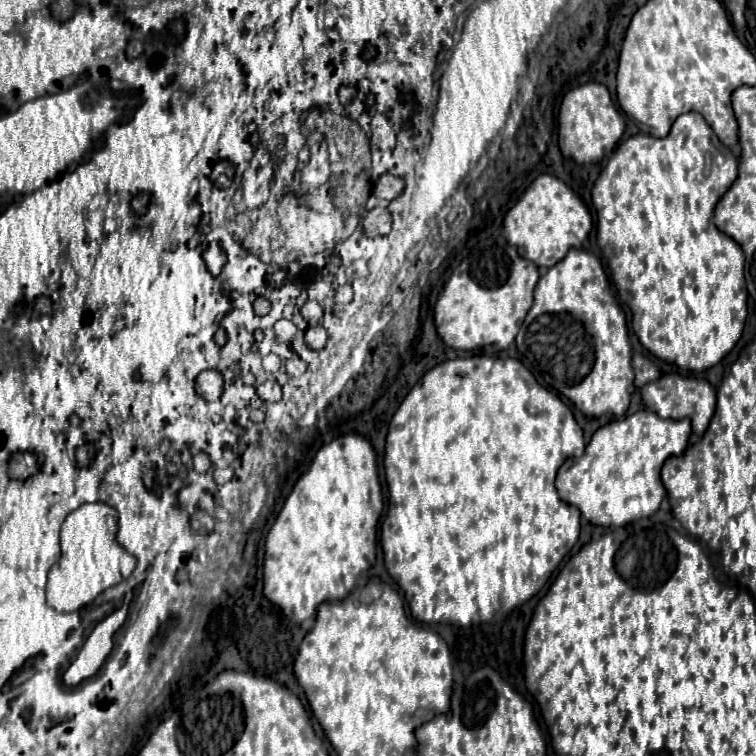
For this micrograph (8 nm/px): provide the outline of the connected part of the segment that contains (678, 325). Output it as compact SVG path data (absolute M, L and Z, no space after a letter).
M687 112L687 114L681 114L673 122L671 132L665 138L635 134L635 136L629 136L627 140L623 140L617 146L617 150L611 154L609 162L601 170L601 174L595 180L593 190L591 190L591 200L597 210L597 244L603 252L603 258L607 260L607 266L611 270L611 278L613 278L617 292L623 294L623 298L631 310L631 326L633 326L635 334L639 336L641 344L649 352L653 352L657 358L661 358L669 364L675 364L681 370L701 372L701 370L715 366L735 346L735 342L741 338L741 332L743 332L743 324L745 324L745 316L747 316L747 290L745 290L745 280L743 280L743 262L745 262L743 250L739 248L739 244L735 240L731 240L727 234L719 232L719 228L715 228L715 224L711 224L713 208L719 202L719 196L723 196L723 192L727 192L727 188L735 182L735 176L737 176L737 158L733 156L733 152L725 144L719 142L719 138L713 134L711 126L705 122L703 116L699 116L697 112Z

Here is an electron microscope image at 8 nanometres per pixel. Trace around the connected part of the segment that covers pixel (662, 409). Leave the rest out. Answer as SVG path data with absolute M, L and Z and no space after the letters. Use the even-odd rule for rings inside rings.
M663 374L657 380L645 384L641 390L641 400L643 404L653 410L655 414L663 416L663 418L673 418L673 420L681 420L681 418L689 418L691 420L691 428L697 436L703 436L703 432L707 430L711 416L715 412L715 388L705 380L705 378L693 378L693 376L681 376L681 374Z

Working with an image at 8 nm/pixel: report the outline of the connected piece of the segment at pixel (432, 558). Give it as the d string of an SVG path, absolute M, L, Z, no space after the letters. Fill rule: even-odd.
M474 355L471 358L455 358L445 360L431 368L405 396L401 406L397 408L385 444L385 478L389 486L389 516L381 524L381 548L385 554L385 566L391 578L405 592L405 600L411 608L413 618L435 624L447 622L453 626L471 626L479 622L499 622L511 610L527 602L533 594L537 594L543 584L549 580L551 572L559 566L563 556L573 548L579 538L579 518L581 512L565 504L555 490L555 474L563 460L571 456L581 456L585 450L583 430L575 422L571 408L553 392L543 388L533 374L515 358L487 358L485 355ZM407 446L411 446L411 462L407 460Z

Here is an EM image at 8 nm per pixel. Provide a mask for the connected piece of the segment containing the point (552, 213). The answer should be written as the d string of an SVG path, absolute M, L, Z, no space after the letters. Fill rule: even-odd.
M549 174L537 176L503 218L503 230L507 232L509 244L517 246L519 256L533 260L539 268L551 268L551 264L563 260L571 248L579 248L591 226L591 214L579 196L575 196L563 180Z

